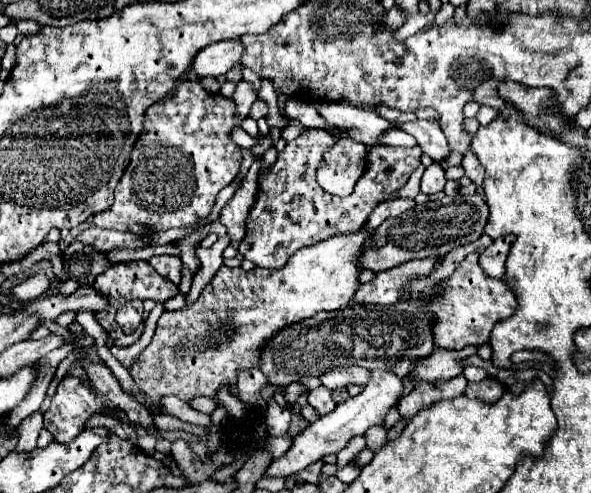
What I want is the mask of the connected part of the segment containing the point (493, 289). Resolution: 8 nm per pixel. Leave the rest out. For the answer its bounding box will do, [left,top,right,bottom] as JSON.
[432,254,518,350]

